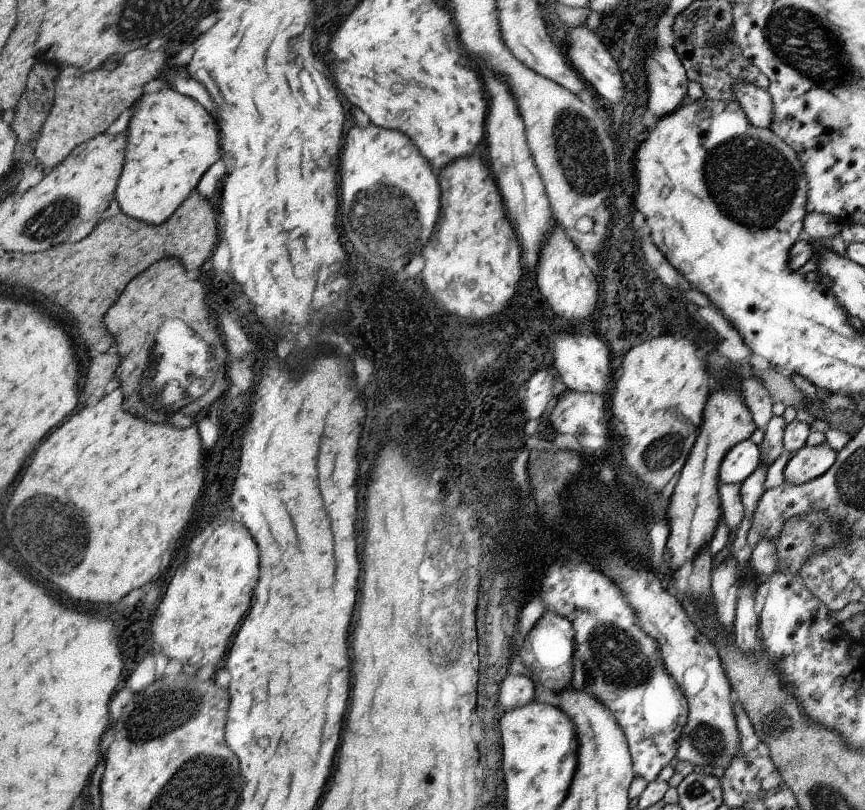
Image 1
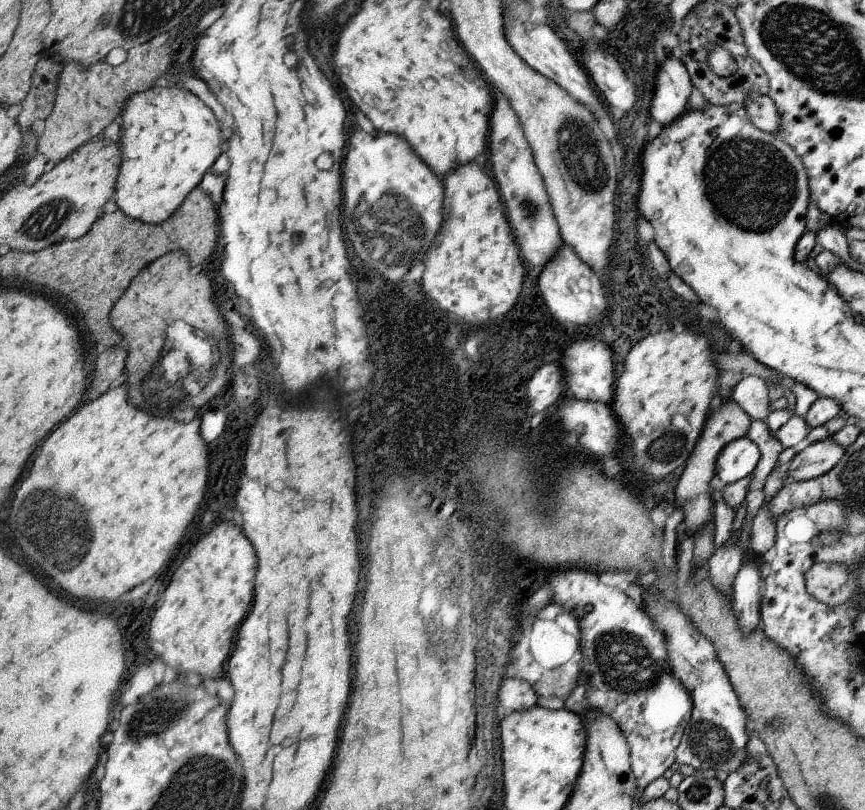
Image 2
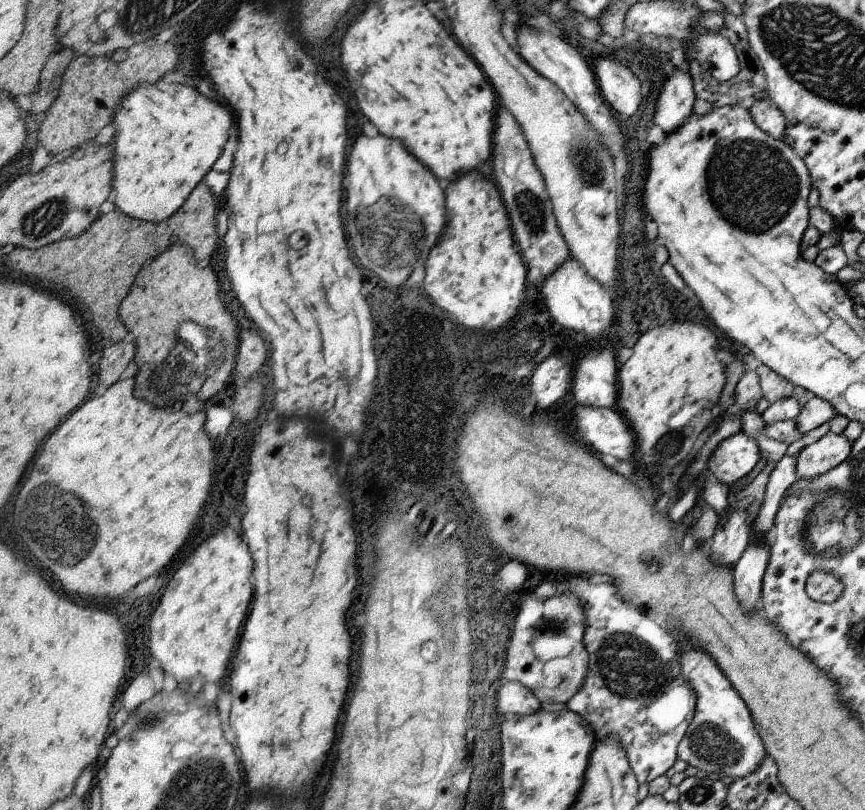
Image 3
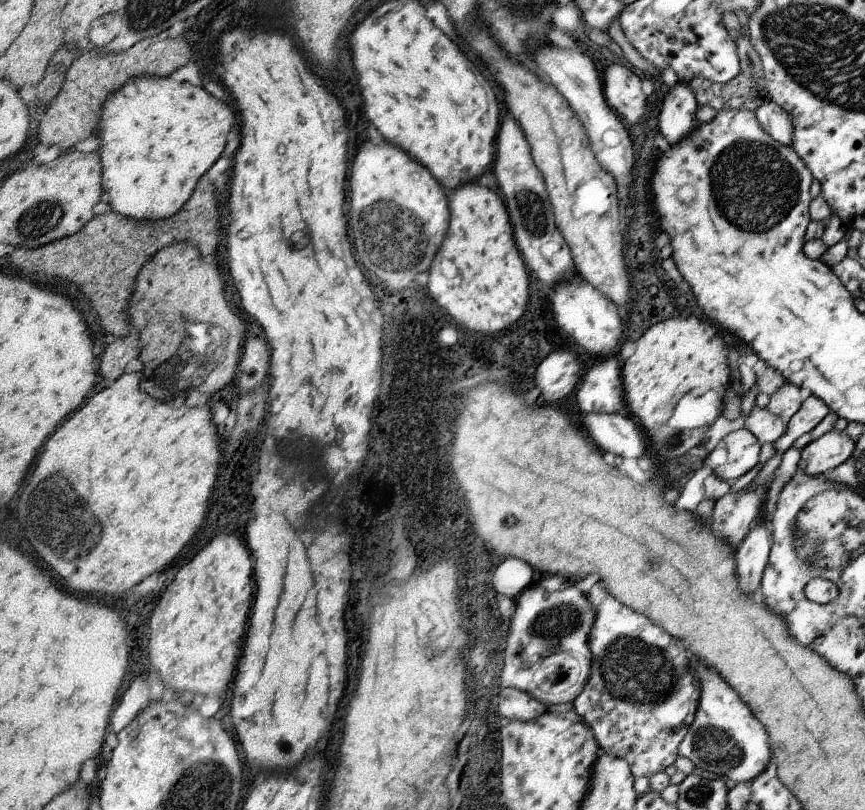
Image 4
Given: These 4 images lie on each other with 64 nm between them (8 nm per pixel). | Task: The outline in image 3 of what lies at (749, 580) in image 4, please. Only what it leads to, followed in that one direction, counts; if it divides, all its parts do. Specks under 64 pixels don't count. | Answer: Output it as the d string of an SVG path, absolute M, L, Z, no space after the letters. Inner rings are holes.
M751 538L741 560L733 566L733 580L737 580L737 600L745 612L753 612L757 600L761 600L763 574L769 560L769 544L759 538Z

